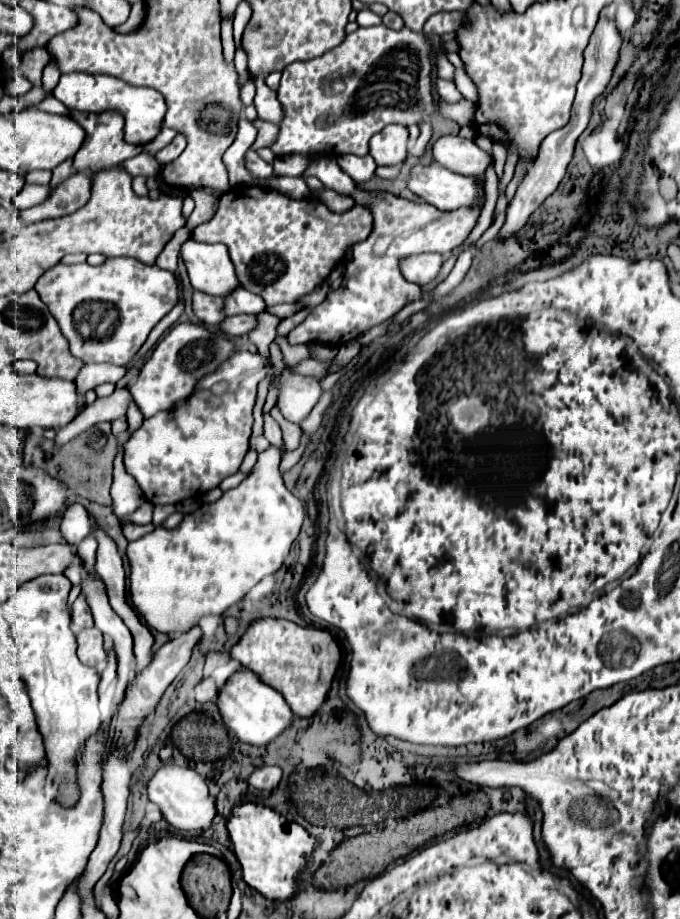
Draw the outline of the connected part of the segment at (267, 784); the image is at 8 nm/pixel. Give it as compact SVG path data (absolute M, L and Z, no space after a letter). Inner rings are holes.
M260 766L252 772L248 778L250 786L258 790L274 790L282 780L282 768L280 766Z

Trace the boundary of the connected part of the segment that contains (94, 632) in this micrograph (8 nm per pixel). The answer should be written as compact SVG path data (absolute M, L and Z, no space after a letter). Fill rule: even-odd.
M98 628L80 630L76 634L78 640L78 658L86 666L98 666L106 660L106 652L102 646L102 632Z

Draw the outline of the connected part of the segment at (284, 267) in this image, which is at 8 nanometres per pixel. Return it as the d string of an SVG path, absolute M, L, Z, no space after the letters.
M238 186L222 194L214 218L206 224L200 224L192 232L192 238L198 242L226 244L240 286L262 296L266 304L294 304L300 296L312 292L328 278L328 274L336 268L340 256L344 254L346 246L366 240L370 236L372 224L372 212L360 204L354 204L348 212L336 214L328 210L318 198L294 200L264 186Z

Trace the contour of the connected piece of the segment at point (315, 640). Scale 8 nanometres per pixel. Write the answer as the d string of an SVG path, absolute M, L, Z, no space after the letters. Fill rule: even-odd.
M258 618L234 644L232 658L252 670L264 684L278 690L296 716L308 718L326 700L340 664L340 648L326 630L302 628L294 622L278 618Z

